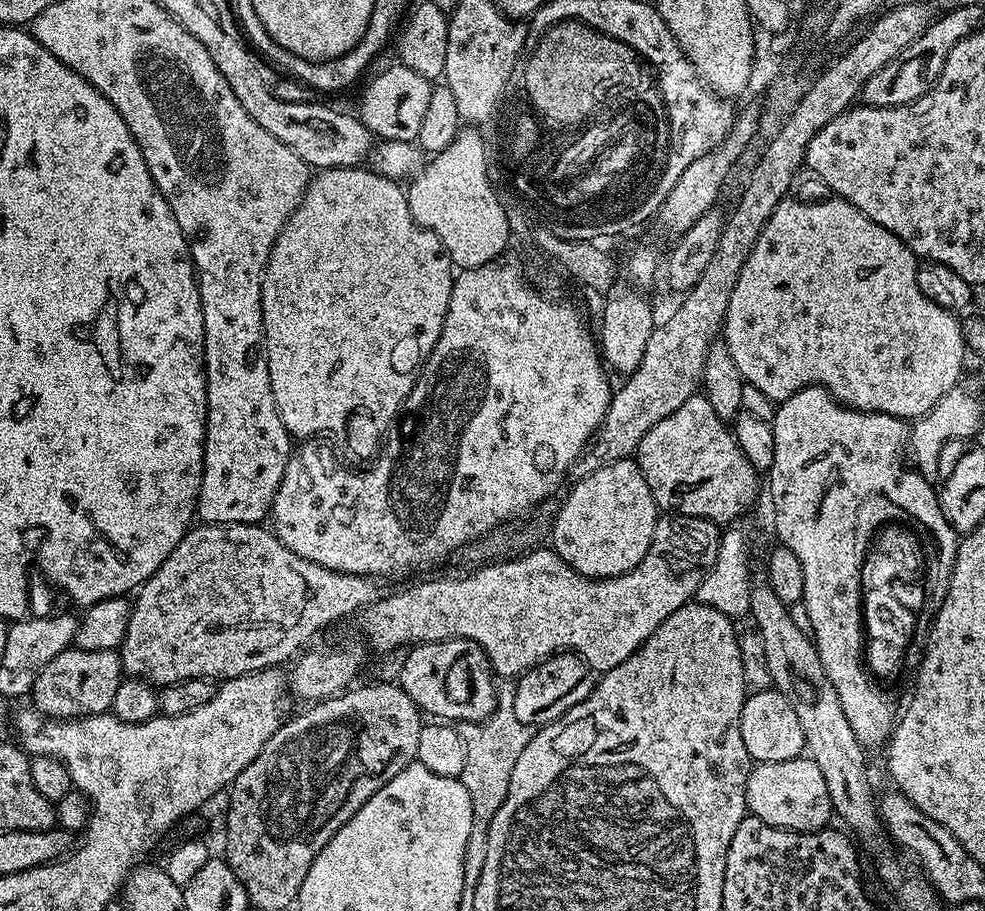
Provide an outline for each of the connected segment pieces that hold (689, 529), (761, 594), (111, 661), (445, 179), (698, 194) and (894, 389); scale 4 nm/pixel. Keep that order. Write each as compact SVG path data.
M664 514L657 519L654 538L650 542L650 550L646 550L646 558L642 558L642 562L638 562L638 566L634 566L634 570L630 570L621 576L586 577L580 572L575 572L551 547L537 547L535 550L529 550L515 558L504 558L499 562L485 563L483 566L472 570L469 576L444 576L441 580L424 580L421 584L412 584L409 588L402 589L401 592L393 591L384 600L374 602L369 608L365 608L363 612L359 613L358 621L360 620L361 630L368 632L369 645L367 644L367 647L369 649L372 647L373 653L376 654L393 650L395 647L406 648L407 646L438 642L439 640L472 640L478 646L482 646L486 658L492 664L493 673L497 677L512 676L511 678L519 678L534 666L538 666L544 660L556 655L557 652L574 652L577 656L583 658L584 663L592 669L593 673L603 674L614 666L618 666L618 662L626 662L626 658L630 658L630 654L634 654L634 650L638 650L644 645L646 638L650 638L650 634L654 634L654 630L658 630L658 626L662 626L662 622L666 622L666 618L670 618L670 614L674 614L674 610L678 610L683 604L689 603L695 597L698 586L706 578L706 574L712 569L718 558L721 535L721 525L715 524L712 520L698 518L697 516Z
M766 582L753 583L748 611L750 620L760 627L760 644L764 647L764 664L768 667L769 678L772 679L771 687L784 695L786 702L790 702L794 715L798 717L798 726L802 726L807 755L818 766L818 770L822 770L826 790L830 790L833 813L838 820L840 816L841 822L845 824L843 827L861 845L864 843L872 852L882 851L884 844L880 841L880 835L883 837L886 831L883 821L880 820L878 796L877 793L872 793L872 780L868 777L868 760L864 757L866 749L858 742L854 730L850 730L850 721L842 711L842 702L838 702L838 690L834 690L830 678L826 678L826 670L822 670L822 658L818 658L818 650L812 637L802 634L802 630L794 626L793 609L781 602L778 594L774 594L774 590Z
M73 646L58 654L58 658L54 658L54 662L50 662L50 666L46 666L42 674L38 674L30 693L30 700L36 711L54 720L102 716L111 709L114 694L124 675L119 651L82 650Z
M460 131L446 150L435 153L429 159L432 161L415 173L413 184L406 188L414 222L438 234L448 257L460 270L477 268L503 257L510 237L504 202L494 187L493 177L488 177L490 163L482 151L484 136L476 132Z
M748 112L739 117L736 123L732 125L732 131L728 133L727 138L710 150L702 154L702 158L697 158L695 162L690 163L678 177L678 182L674 183L674 188L670 194L666 195L666 202L662 202L658 213L658 220L661 220L670 231L673 237L679 238L702 214L713 211L717 207L716 199L720 196L720 190L724 186L724 179L732 172L732 167L740 160L740 155L748 148L748 143L752 140L752 135L757 135L758 116Z
M785 198L770 214L762 234L758 234L758 242L754 242L754 250L750 250L750 258L746 258L746 266L742 266L742 274L738 274L738 282L734 282L734 294L730 294L730 306L726 306L722 329L722 343L730 350L734 366L738 366L746 384L758 386L758 390L762 390L766 398L777 402L798 394L798 390L803 388L817 387L825 388L845 408L857 408L863 412L881 412L897 416L900 420L910 421L926 415L950 389L961 383L960 371L964 368L966 345L961 321L959 319L956 321L957 313L932 302L918 290L918 282L915 281L917 257L912 255L908 245L903 244L894 234L890 234L890 230L866 218L866 214L858 210L858 206L839 198L792 199Z

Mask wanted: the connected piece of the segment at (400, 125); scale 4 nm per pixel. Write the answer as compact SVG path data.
M393 62L389 68L384 68L364 88L360 96L360 109L358 115L361 122L366 125L373 137L380 140L416 140L418 130L422 130L422 118L426 114L426 106L430 106L430 94L432 93L433 81L422 78L422 74L416 74L410 70L410 66L399 62Z

